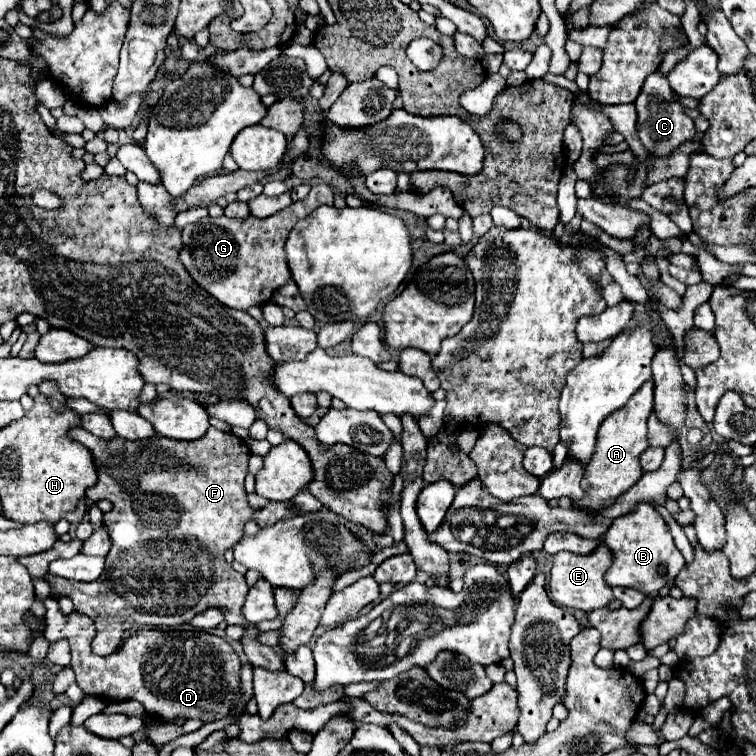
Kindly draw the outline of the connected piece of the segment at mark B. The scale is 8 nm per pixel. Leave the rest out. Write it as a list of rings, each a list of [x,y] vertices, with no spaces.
[[[638,504],[634,512],[616,518],[602,540],[614,552],[614,562],[606,572],[606,582],[610,586],[634,588],[650,596],[662,586],[674,582],[678,572],[684,568],[684,558],[672,540],[668,524],[650,504]]]

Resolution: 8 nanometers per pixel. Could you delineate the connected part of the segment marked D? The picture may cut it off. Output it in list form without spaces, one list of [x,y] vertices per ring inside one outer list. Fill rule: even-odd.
[[[52,596],[44,600],[44,606],[44,636],[48,640],[66,638],[70,642],[76,684],[90,696],[100,696],[108,702],[138,700],[150,718],[170,724],[178,718],[198,718],[204,724],[218,722],[234,712],[242,700],[240,658],[222,636],[204,630],[138,630],[126,638],[120,650],[102,658],[90,650],[94,638],[94,622],[90,616],[80,612],[64,614]]]

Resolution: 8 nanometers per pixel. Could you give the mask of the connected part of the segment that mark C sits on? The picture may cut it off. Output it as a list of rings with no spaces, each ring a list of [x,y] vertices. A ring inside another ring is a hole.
[[[660,70],[648,74],[638,98],[634,100],[634,108],[638,114],[638,122],[636,122],[638,136],[640,136],[642,146],[648,152],[646,162],[650,166],[656,160],[668,160],[680,148],[680,144],[684,144],[686,140],[692,140],[696,136],[694,120],[690,116],[686,116],[686,108],[676,100],[676,92],[670,88],[668,76],[662,74]]]

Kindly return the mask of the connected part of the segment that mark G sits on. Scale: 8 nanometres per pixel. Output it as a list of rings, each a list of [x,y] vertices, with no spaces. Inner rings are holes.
[[[318,184],[312,186],[312,190],[308,192],[308,196],[300,202],[292,202],[288,208],[268,216],[268,218],[256,218],[256,216],[248,216],[244,220],[240,218],[228,218],[228,216],[206,216],[196,224],[188,224],[182,230],[182,250],[180,250],[180,262],[184,264],[184,268],[188,270],[188,274],[192,276],[192,280],[208,292],[208,296],[216,298],[222,306],[232,308],[232,310],[250,310],[252,306],[264,306],[272,300],[274,292],[278,288],[282,288],[292,276],[286,264],[286,250],[284,244],[288,240],[288,234],[292,232],[292,228],[296,226],[298,220],[306,218],[308,214],[312,214],[318,206],[322,204],[332,204],[334,200],[334,192],[328,184]]]

